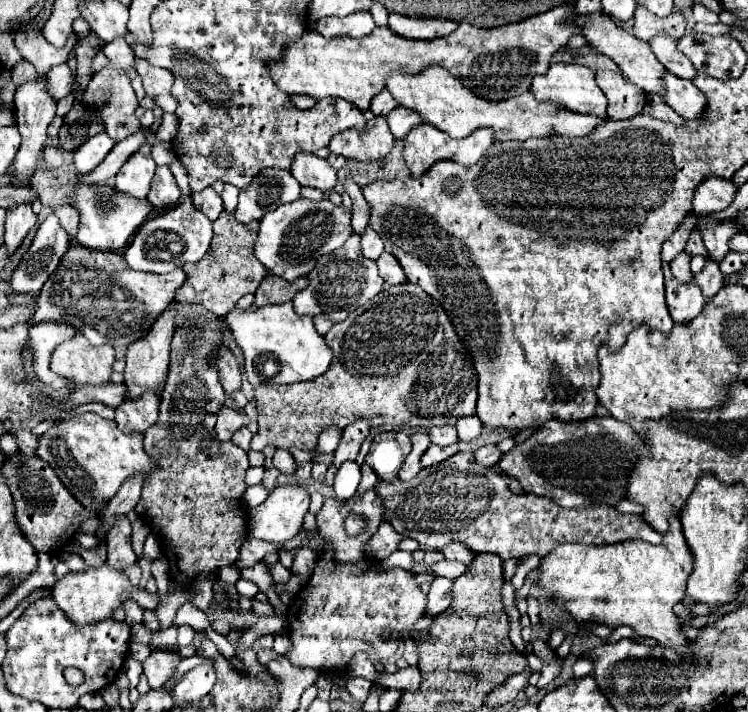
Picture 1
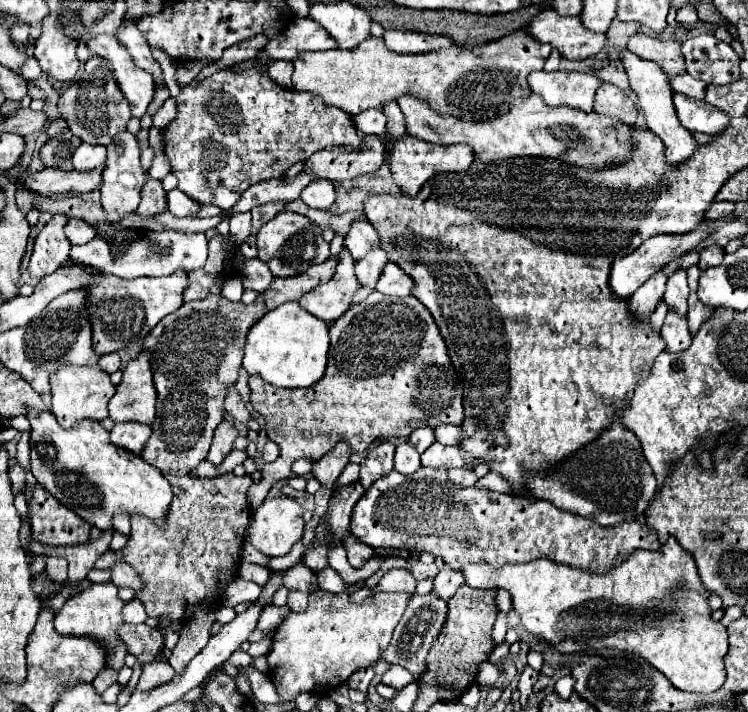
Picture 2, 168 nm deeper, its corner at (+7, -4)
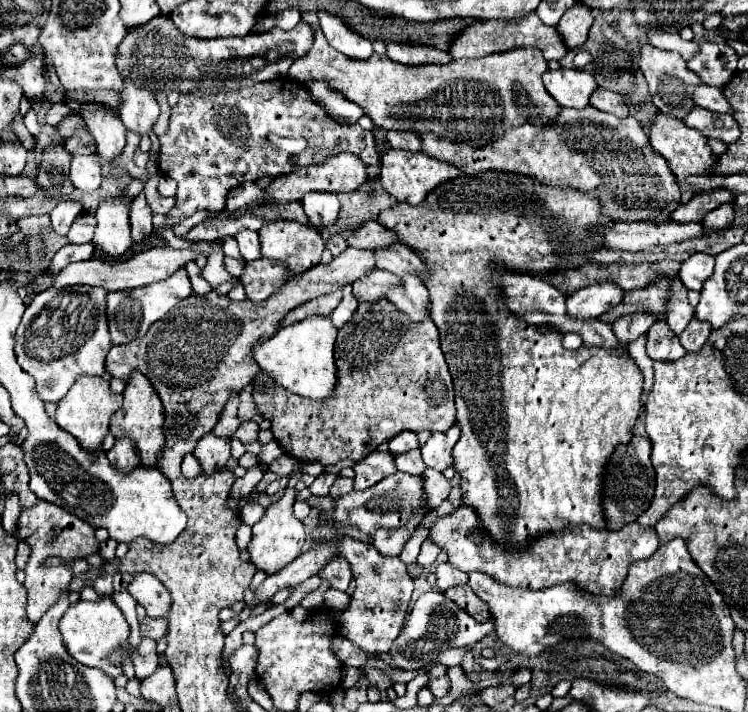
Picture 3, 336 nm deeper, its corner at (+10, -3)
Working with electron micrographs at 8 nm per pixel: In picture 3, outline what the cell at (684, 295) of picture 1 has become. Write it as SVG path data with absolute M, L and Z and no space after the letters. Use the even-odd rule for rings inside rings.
M655 322L647 332L647 356L651 360L663 360L671 362L677 358L683 358L687 350L679 344L679 336L673 334L673 330L663 322Z

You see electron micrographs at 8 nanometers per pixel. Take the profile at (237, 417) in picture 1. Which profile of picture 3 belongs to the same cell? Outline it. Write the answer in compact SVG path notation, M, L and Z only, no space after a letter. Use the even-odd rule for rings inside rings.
M209 434L209 436L205 436L197 442L197 448L193 450L193 456L201 462L203 474L211 474L219 468L225 468L227 460L231 456L231 440Z

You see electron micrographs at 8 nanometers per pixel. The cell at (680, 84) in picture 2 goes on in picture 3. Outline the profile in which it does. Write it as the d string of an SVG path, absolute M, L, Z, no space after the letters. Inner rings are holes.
M699 84L693 92L693 102L699 104L701 108L707 108L707 110L713 110L713 112L727 112L731 114L731 108L729 108L729 102L725 100L723 92L715 86L707 86L707 84Z

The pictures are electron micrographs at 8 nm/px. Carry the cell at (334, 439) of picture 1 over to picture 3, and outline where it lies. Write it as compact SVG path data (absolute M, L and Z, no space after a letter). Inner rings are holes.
M283 454L281 458L277 458L277 460L269 466L269 470L275 472L275 474L279 474L279 476L291 476L295 464L297 464L297 460L293 460L293 456Z

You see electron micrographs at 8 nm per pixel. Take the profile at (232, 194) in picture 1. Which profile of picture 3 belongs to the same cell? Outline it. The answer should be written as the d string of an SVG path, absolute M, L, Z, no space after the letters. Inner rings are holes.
M225 236L221 242L223 242L223 252L225 252L227 256L233 256L235 259L244 260L241 254L239 254L239 248L237 248L237 240L235 240L233 236Z

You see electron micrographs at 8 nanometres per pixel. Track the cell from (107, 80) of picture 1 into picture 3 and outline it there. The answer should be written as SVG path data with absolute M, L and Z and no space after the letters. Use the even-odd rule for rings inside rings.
M83 126L83 128L77 128L71 138L65 140L65 148L67 148L73 156L77 156L77 154L93 154L97 146L95 146L95 140L93 140L89 128Z

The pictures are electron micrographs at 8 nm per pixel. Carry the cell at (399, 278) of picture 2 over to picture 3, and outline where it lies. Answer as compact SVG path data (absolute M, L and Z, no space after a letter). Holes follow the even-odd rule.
M407 274L401 278L401 284L389 288L387 298L405 314L411 316L413 322L421 322L423 318L427 318L427 298L429 292L425 288L425 284L413 276Z

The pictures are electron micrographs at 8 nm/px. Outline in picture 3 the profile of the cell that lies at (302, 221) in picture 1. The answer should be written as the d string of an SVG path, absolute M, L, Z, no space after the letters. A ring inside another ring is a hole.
M271 220L259 230L261 256L279 260L291 274L301 274L321 262L325 242L315 228L293 220Z

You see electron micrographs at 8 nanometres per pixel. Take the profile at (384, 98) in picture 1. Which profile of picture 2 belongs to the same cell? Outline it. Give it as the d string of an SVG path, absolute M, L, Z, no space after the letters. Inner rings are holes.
M388 103L384 107L384 115L386 115L386 131L388 135L392 135L394 139L400 139L400 137L406 137L406 125L404 125L404 115L400 111L400 107L396 103Z

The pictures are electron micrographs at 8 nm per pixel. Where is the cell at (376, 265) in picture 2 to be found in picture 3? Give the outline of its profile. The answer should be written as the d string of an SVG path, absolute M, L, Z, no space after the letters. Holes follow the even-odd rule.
M375 268L353 282L353 294L359 302L373 302L373 300L379 300L381 296L385 296L385 292L391 284L399 284L399 278L393 276L391 272Z

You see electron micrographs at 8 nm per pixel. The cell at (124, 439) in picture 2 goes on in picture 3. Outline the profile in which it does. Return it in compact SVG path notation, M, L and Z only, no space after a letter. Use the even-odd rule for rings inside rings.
M129 436L117 438L115 446L107 452L109 462L125 472L139 466L139 454L137 454L137 448L133 444L135 444L135 440L131 440Z

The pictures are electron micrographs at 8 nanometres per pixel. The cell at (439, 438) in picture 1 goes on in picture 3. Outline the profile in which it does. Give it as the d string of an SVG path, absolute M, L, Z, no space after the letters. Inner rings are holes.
M403 432L401 436L395 436L389 442L391 454L403 454L403 452L409 452L409 450L415 450L415 448L419 448L419 440L417 440L415 432Z

